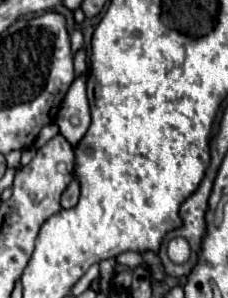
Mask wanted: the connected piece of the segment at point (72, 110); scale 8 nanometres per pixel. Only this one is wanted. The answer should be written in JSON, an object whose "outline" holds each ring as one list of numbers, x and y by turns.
{"outline":[[87,73,79,75,73,81,57,114,59,131,73,149,83,139,83,133,87,133,87,125,91,125,91,111,89,111,85,83,87,83]]}

